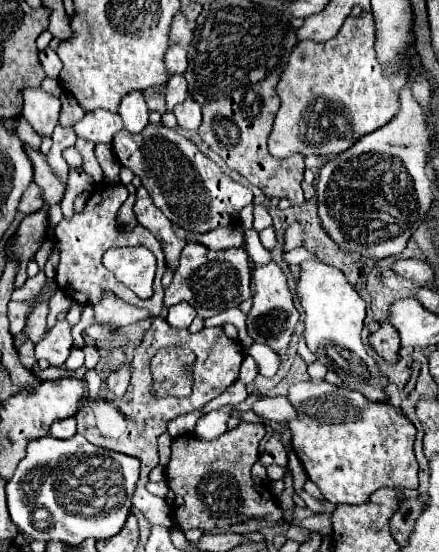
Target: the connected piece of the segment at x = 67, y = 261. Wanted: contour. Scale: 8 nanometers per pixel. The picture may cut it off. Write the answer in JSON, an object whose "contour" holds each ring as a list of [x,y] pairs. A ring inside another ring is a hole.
{"contour":[[[103,184],[87,200],[81,214],[75,214],[71,220],[61,220],[59,222],[59,226],[55,228],[55,238],[57,238],[59,248],[61,248],[61,264],[57,268],[55,282],[59,284],[61,290],[69,292],[73,296],[73,300],[79,302],[79,304],[99,304],[99,300],[105,294],[115,294],[123,302],[145,308],[153,316],[157,316],[159,310],[161,310],[161,304],[163,304],[161,278],[163,278],[167,266],[165,266],[165,260],[163,260],[163,250],[162,246],[159,246],[159,240],[147,228],[138,224],[131,232],[119,232],[117,212],[119,212],[121,204],[127,200],[127,196],[129,196],[129,192],[123,184]],[[135,246],[149,248],[157,258],[157,272],[155,272],[155,280],[153,280],[153,296],[147,298],[147,300],[137,298],[137,294],[127,290],[127,286],[119,284],[115,280],[115,276],[101,264],[103,254],[110,248]]]}

